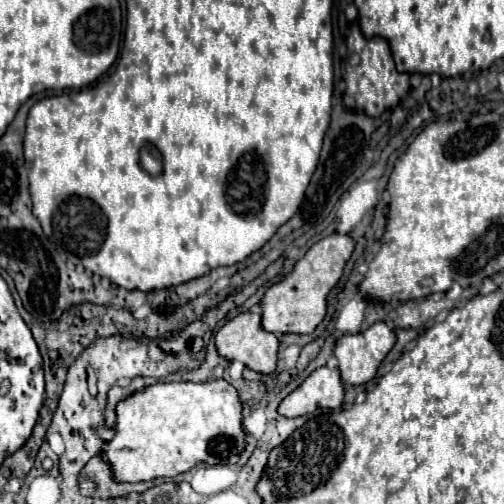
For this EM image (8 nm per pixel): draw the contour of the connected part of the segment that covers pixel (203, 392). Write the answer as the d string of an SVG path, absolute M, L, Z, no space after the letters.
M224 381L206 383L154 383L116 405L114 439L106 441L102 453L114 481L138 483L156 477L176 477L194 463L232 465L244 451L242 403L236 389Z

